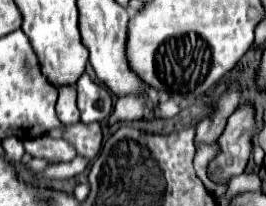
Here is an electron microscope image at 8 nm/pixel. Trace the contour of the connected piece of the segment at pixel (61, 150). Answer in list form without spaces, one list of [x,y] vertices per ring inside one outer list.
[[[48,136],[32,138],[32,140],[22,140],[26,154],[32,158],[44,158],[50,164],[60,164],[60,162],[70,162],[76,158],[76,150],[64,142],[64,140],[52,140]]]

